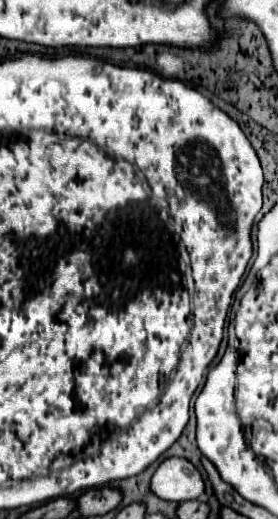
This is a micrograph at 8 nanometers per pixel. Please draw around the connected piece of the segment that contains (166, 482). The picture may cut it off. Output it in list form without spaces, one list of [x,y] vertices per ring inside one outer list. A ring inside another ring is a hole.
[[[168,457],[160,463],[152,477],[152,493],[164,501],[182,503],[198,499],[204,493],[204,481],[190,461],[182,457]]]

